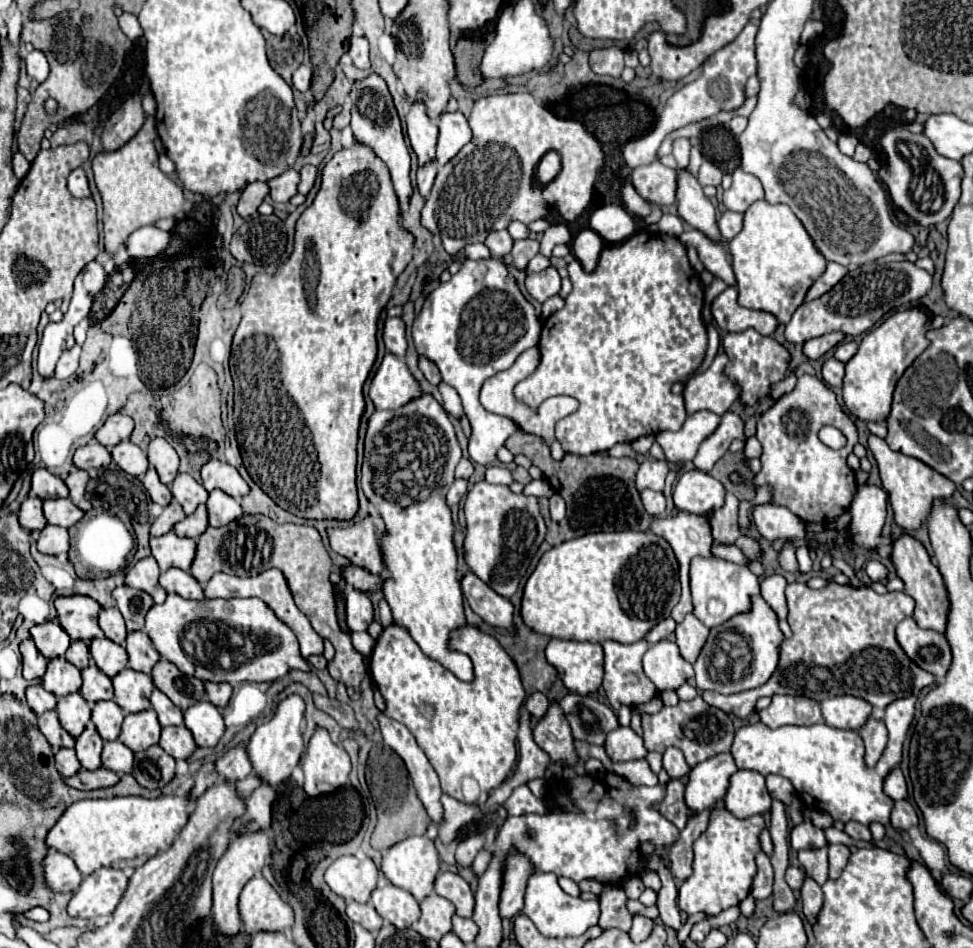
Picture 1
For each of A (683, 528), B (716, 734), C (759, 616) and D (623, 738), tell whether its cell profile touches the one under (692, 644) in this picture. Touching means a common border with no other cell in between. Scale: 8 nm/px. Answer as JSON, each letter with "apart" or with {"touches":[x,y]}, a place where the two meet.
{"A":{"touches":[684,617]},"B":"apart","C":{"touches":[707,637]},"D":"apart"}

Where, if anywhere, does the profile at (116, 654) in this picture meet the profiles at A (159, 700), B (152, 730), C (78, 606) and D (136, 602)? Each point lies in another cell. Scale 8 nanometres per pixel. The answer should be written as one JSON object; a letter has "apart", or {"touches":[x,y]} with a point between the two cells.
{"A":"apart","B":"apart","C":{"touches":[95,638]},"D":"apart"}

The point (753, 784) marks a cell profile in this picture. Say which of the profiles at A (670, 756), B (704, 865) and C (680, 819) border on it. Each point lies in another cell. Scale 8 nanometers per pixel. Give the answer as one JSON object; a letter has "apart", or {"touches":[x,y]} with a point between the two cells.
{"A":"apart","B":{"touches":[740,817]},"C":"apart"}

